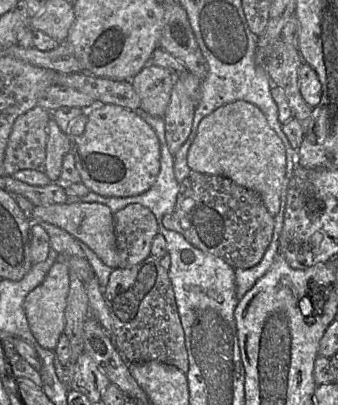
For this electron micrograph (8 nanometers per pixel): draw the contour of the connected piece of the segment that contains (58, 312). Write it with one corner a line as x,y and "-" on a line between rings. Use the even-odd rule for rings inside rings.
66,256
58,258
45,280
27,294
22,304
33,337
41,347
53,351
55,351
58,340
65,329
65,309
70,289
69,268
65,258

